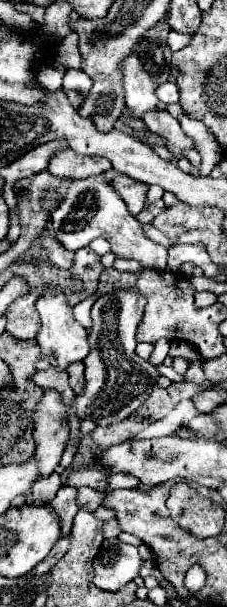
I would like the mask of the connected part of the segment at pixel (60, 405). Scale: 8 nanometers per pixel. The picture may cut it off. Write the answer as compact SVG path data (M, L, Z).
M43 391L41 401L33 413L35 421L35 461L39 465L39 477L49 477L61 461L61 455L69 441L67 407L57 391Z

